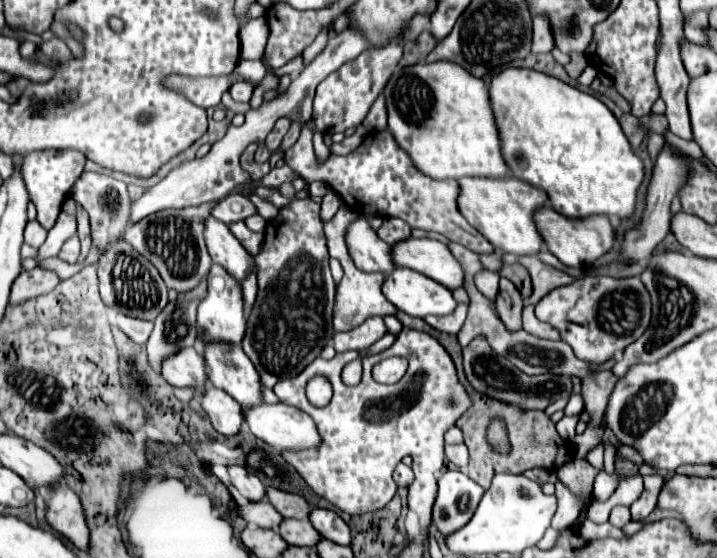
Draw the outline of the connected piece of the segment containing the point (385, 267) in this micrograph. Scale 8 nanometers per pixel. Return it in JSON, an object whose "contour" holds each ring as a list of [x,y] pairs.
{"contour":[[[357,216],[347,232],[345,242],[351,260],[363,272],[391,272],[395,264],[391,264],[391,246],[377,238],[377,232],[371,228],[367,216]]]}

